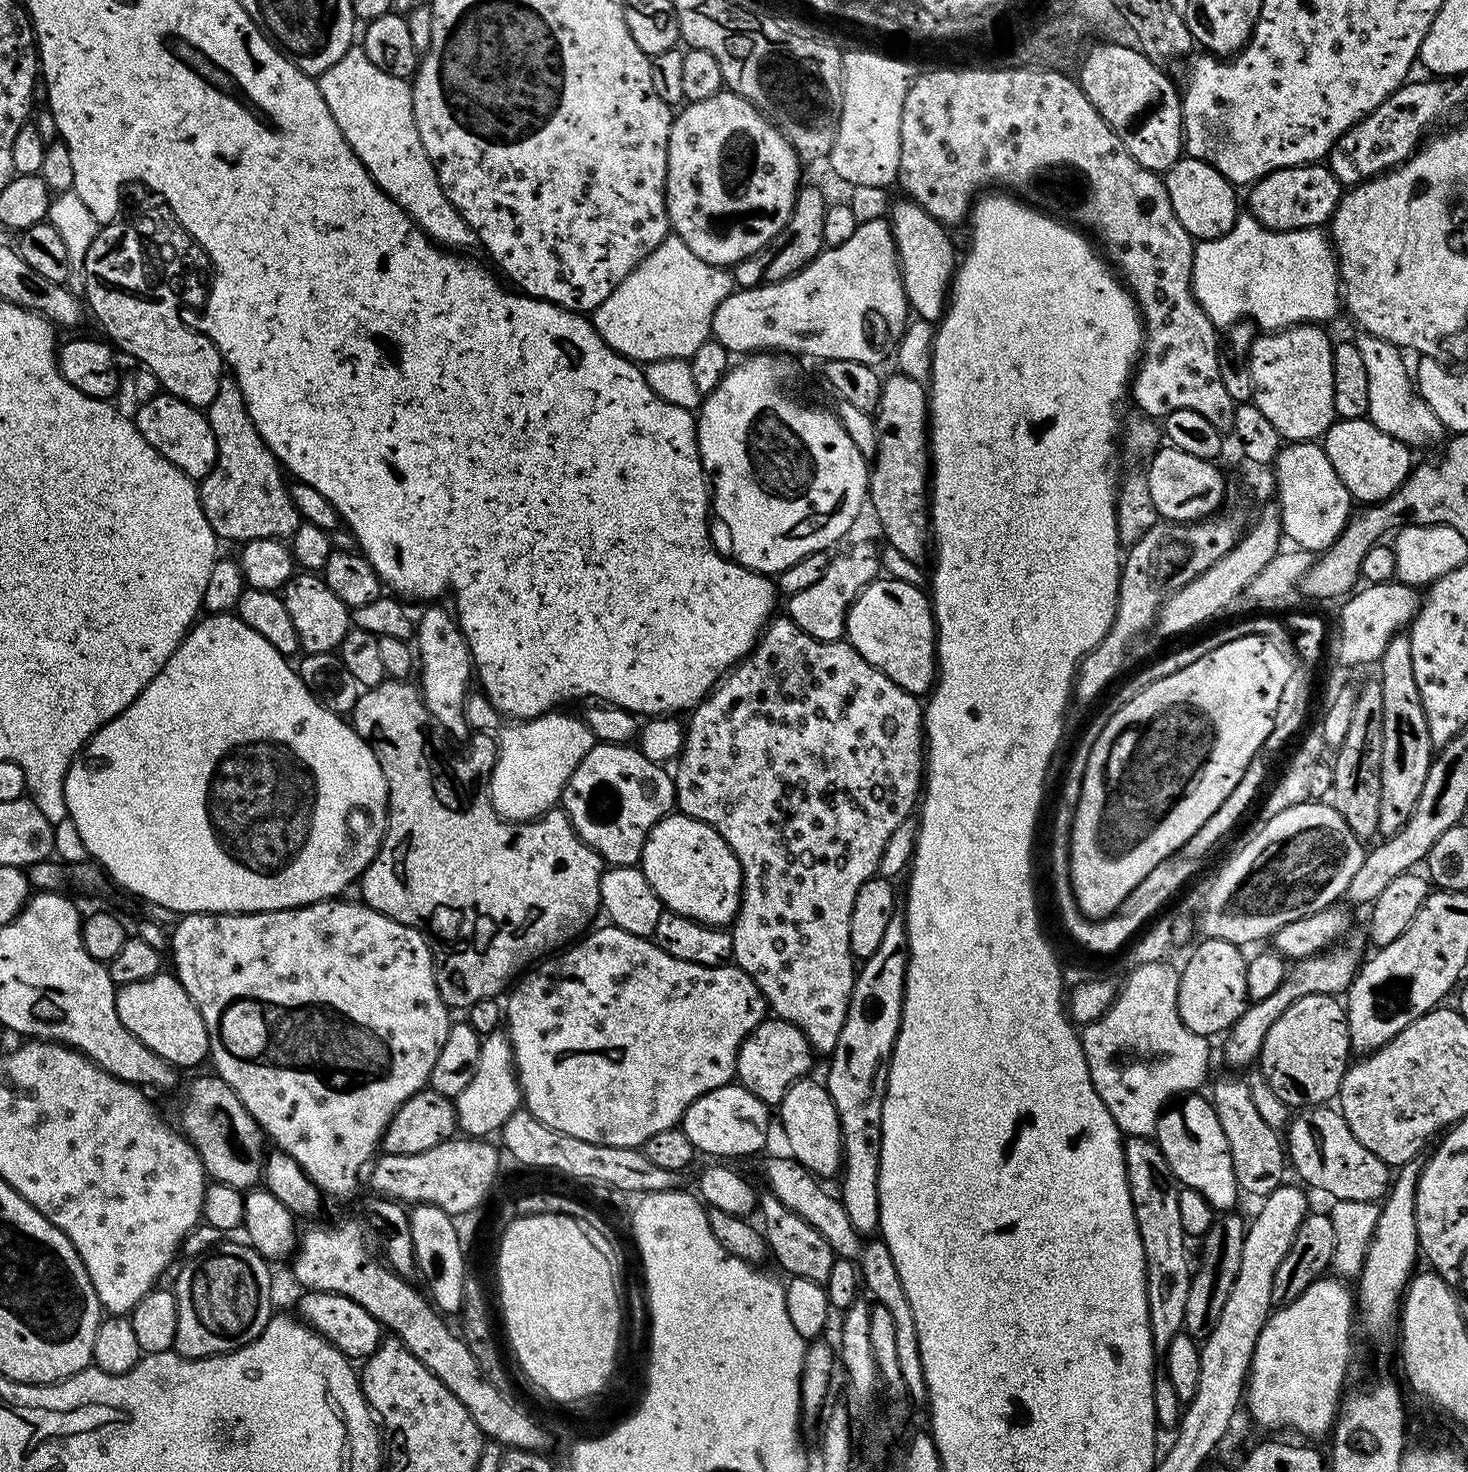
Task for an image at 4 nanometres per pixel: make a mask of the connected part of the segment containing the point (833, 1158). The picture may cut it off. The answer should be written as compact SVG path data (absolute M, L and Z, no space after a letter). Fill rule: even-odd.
M801 1078L784 1091L780 1099L780 1124L784 1127L784 1140L788 1143L787 1151L792 1159L808 1169L813 1176L825 1178L835 1177L841 1171L844 1159L842 1134L838 1122L838 1110L834 1110L834 1102L830 1098L827 1087L813 1078Z

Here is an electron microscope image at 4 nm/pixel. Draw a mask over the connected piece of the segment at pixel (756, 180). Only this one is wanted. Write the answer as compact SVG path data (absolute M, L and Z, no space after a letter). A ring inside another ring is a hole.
M721 90L715 92L710 98L685 103L673 115L668 149L666 150L666 190L664 191L666 194L668 222L675 236L682 238L682 242L686 242L686 246L690 246L690 250L694 250L694 254L698 254L698 258L702 258L702 262L721 266L735 266L747 256L753 256L758 250L765 248L786 226L786 222L794 210L796 189L801 187L801 184L802 161L793 150L792 143L780 133L779 127L769 117L759 112L746 98L727 90Z

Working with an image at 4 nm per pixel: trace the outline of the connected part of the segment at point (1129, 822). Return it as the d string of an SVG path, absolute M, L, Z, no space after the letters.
M1263 636L1236 638L1232 642L1226 642L1225 645L1218 647L1216 650L1210 651L1205 657L1190 662L1190 666L1186 666L1174 674L1166 674L1166 678L1158 678L1158 682L1150 682L1150 686L1136 689L1134 698L1130 698L1130 702L1126 702L1122 707L1115 709L1115 711L1111 713L1113 716L1110 718L1107 717L1107 719L1104 720L1103 730L1095 733L1094 739L1096 739L1096 741L1093 742L1092 749L1088 752L1088 761L1082 765L1084 777L1082 778L1082 786L1080 787L1080 797L1076 803L1076 813L1072 815L1072 833L1068 836L1068 878L1070 881L1070 896L1071 899L1076 899L1073 900L1075 907L1079 908L1080 911L1084 913L1085 917L1094 920L1103 920L1104 917L1110 916L1113 912L1120 909L1122 902L1134 890L1134 886L1138 886L1138 882L1142 882L1146 878L1146 874L1150 874L1150 870L1154 870L1154 866L1158 866L1163 860L1177 855L1177 853L1183 849L1184 844L1187 843L1190 838L1193 838L1194 834L1197 834L1198 830L1202 829L1202 826L1205 826L1206 820L1210 818L1220 806L1222 806L1222 802L1225 802L1226 798L1230 797L1230 793L1233 792L1235 786L1241 781L1242 774L1246 771L1246 766L1250 765L1250 762L1254 757L1261 755L1262 749L1265 747L1271 731L1274 730L1275 711L1278 710L1279 698L1282 695L1282 690L1284 690L1287 679L1290 678L1294 671L1293 662L1291 664L1288 660L1290 659L1287 655L1277 650L1273 643L1265 640Z

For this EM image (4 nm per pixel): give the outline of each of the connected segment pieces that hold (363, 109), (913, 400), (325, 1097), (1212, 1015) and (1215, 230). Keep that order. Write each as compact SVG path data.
M353 46L318 77L318 83L326 106L330 106L330 114L334 114L334 122L338 122L338 130L342 130L342 138L350 142L370 178L406 210L429 240L449 250L464 250L468 243L473 243L472 227L454 210L450 198L446 198L436 168L426 154L426 146L418 138L409 81L378 70L366 58L363 47Z
M893 374L880 386L880 401L874 413L876 422L876 459L868 473L868 500L884 531L887 547L906 554L917 562L930 552L930 396L925 385L909 376Z
M339 898L277 912L189 912L177 920L180 921L176 929L170 932L170 953L176 966L174 975L182 982L186 994L190 994L194 1006L198 1006L202 1022L206 1022L210 1064L216 1067L213 1068L215 1075L221 1076L232 1087L248 1113L259 1122L265 1137L271 1143L273 1140L283 1155L294 1158L294 1162L298 1162L298 1166L302 1166L302 1170L319 1186L321 1193L354 1195L356 1183L359 1180L361 1183L366 1165L381 1147L388 1124L401 1104L405 1104L415 1092L424 1091L430 1070L434 1070L434 1061L438 1059L438 1050L442 1050L448 1037L450 1009L436 985L432 950L424 933L402 926L402 922L386 918L386 914L378 914L378 910L365 903L351 905Z
M1207 938L1199 942L1201 944L1189 954L1184 968L1182 964L1179 969L1178 1014L1194 1034L1215 1038L1227 1033L1228 1027L1238 1022L1250 1003L1246 990L1248 960L1240 953L1243 951L1239 944Z
M1189 155L1181 156L1174 166L1168 168L1162 179L1175 216L1195 241L1224 237L1236 224L1236 219L1240 215L1236 198L1237 189L1209 163Z

